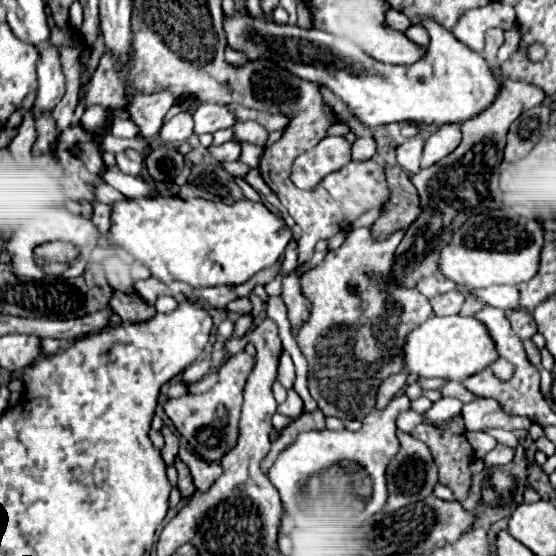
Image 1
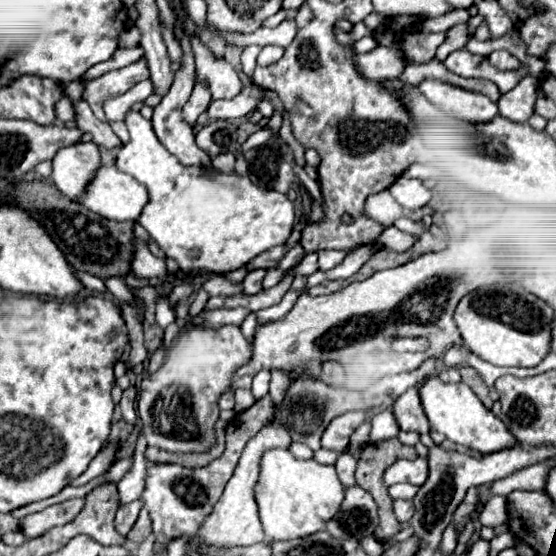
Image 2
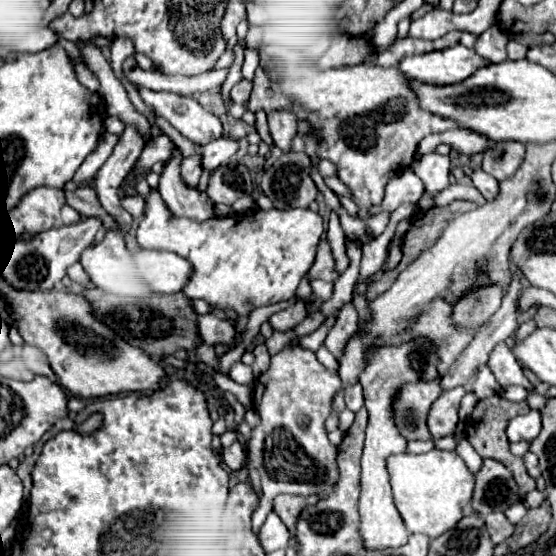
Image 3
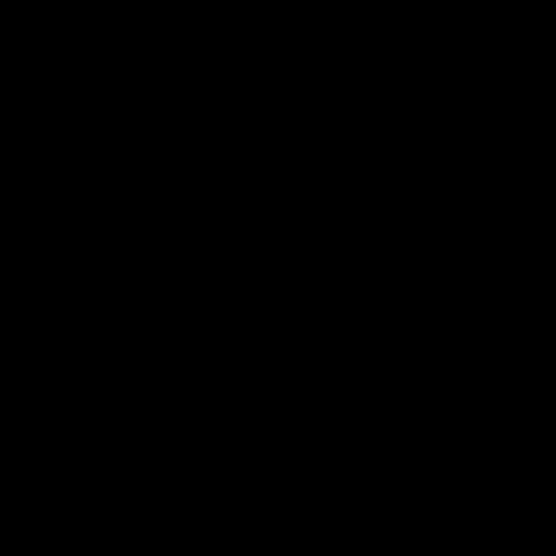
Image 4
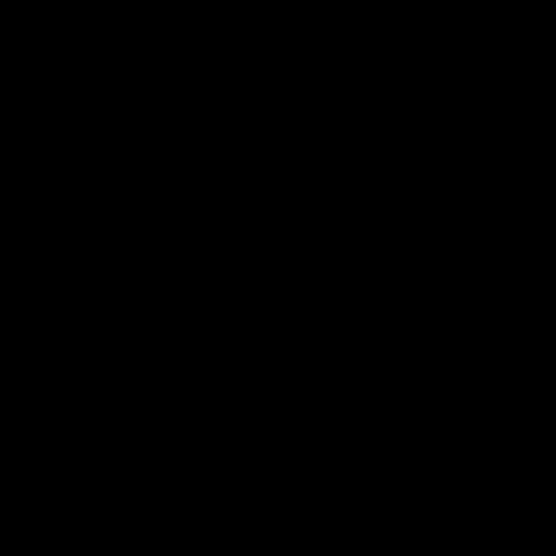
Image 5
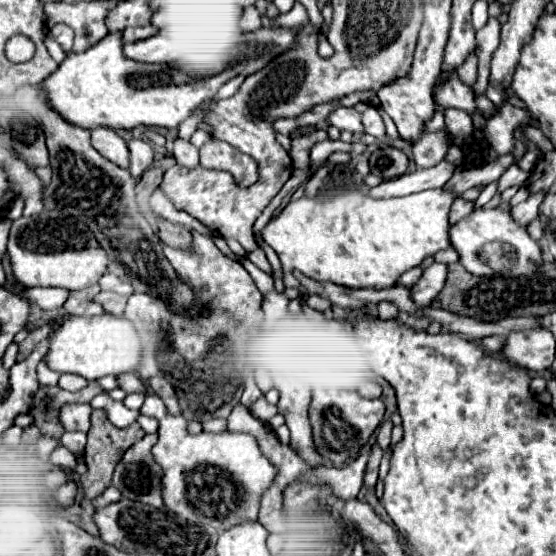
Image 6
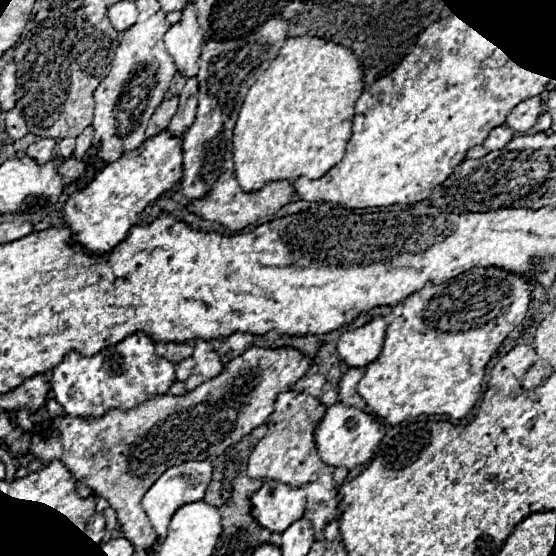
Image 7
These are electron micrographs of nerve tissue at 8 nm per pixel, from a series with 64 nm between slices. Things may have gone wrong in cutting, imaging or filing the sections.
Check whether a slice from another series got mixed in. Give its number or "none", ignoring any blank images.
7

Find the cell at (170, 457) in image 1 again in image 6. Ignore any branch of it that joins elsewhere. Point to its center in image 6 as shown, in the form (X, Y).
(384, 439)

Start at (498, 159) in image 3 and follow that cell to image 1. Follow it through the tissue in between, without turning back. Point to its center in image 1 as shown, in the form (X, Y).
(439, 145)

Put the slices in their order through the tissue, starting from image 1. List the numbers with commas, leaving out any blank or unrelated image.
1, 6, 2, 3

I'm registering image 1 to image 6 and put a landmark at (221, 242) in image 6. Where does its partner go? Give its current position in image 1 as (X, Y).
(334, 242)

